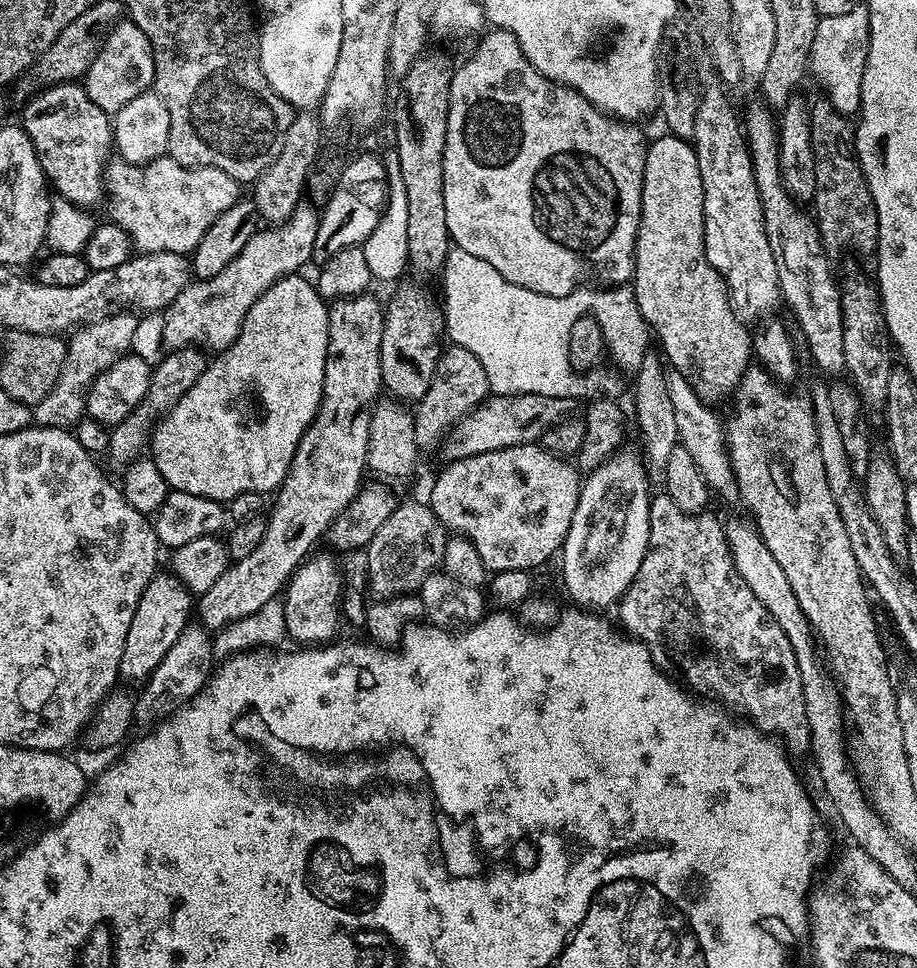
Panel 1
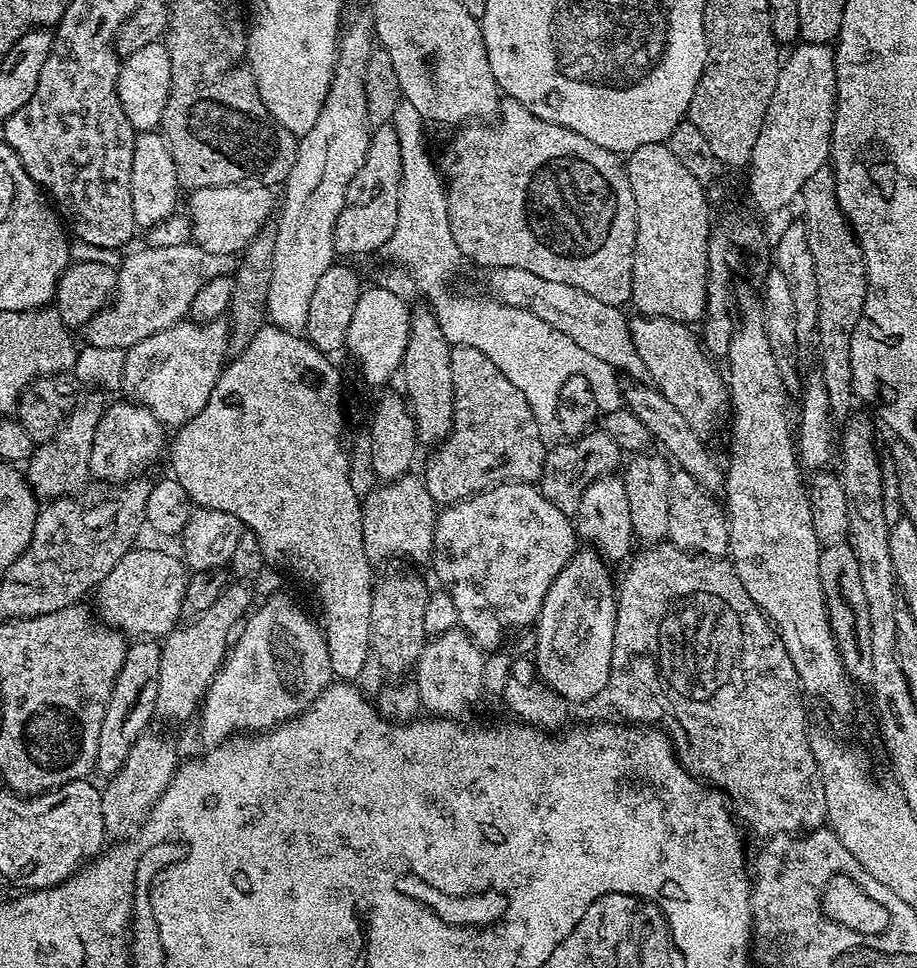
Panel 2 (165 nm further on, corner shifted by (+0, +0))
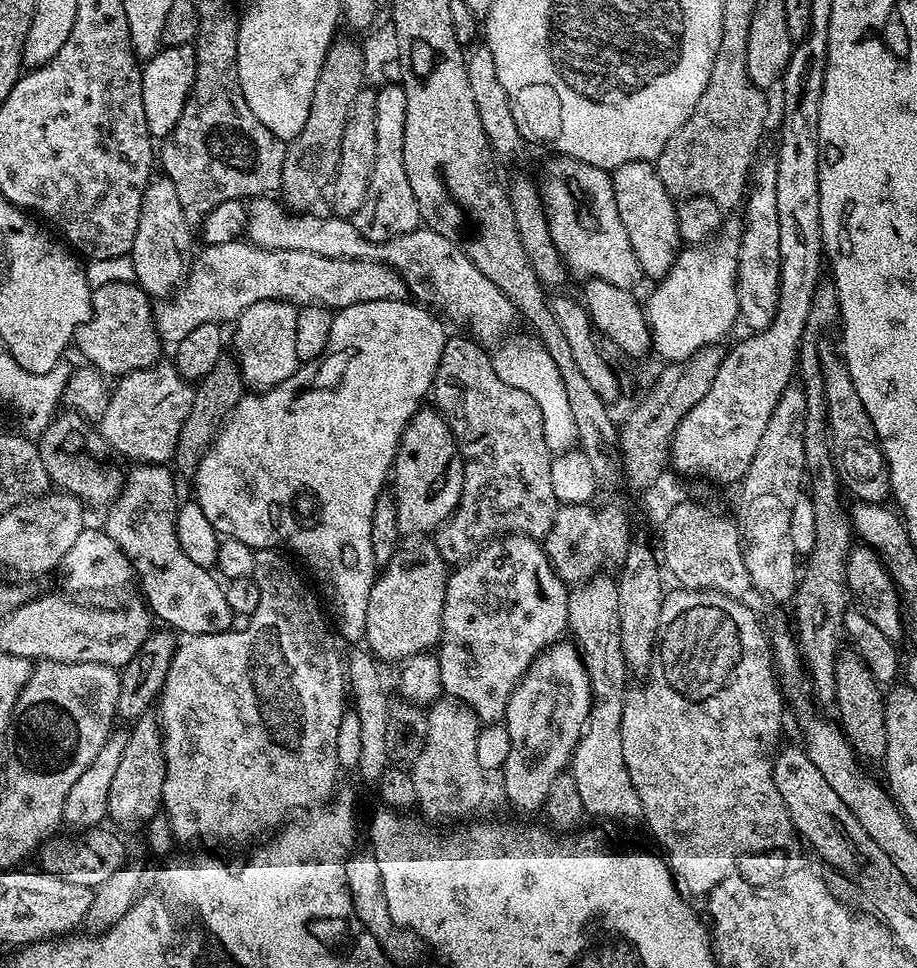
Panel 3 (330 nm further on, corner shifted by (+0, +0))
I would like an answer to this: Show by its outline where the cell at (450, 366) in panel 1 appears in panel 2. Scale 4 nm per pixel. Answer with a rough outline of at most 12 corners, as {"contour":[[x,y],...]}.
{"contour":[[474,346],[450,354],[454,418],[422,479],[437,506],[539,481],[522,390]]}

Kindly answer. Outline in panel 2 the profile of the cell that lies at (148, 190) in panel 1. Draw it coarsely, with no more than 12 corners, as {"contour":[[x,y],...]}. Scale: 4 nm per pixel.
{"contour":[[261,180],[191,189],[191,239],[228,258],[273,219]]}

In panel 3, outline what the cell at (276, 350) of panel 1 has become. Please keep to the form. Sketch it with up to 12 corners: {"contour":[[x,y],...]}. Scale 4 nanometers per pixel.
{"contour":[[332,317],[194,477],[221,537],[297,552],[364,640],[374,506],[449,333]]}

